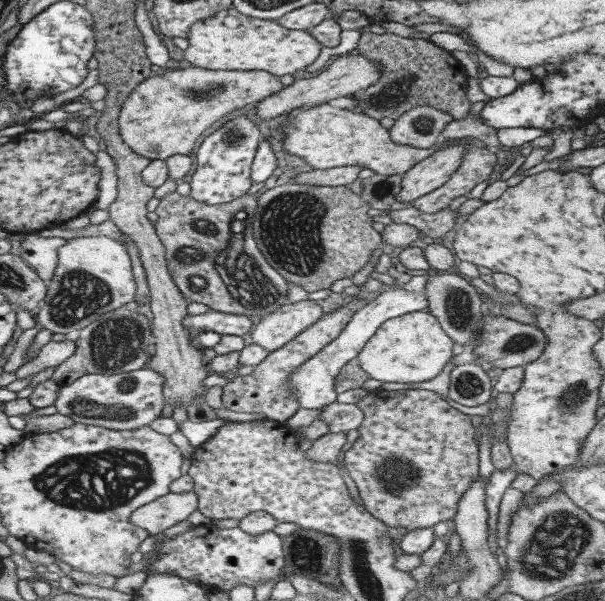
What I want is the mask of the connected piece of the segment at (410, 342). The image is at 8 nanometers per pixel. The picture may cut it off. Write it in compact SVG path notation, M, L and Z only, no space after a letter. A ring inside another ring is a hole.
M427 309L406 313L385 321L359 352L359 365L369 377L382 382L421 383L437 377L453 353L453 339Z

